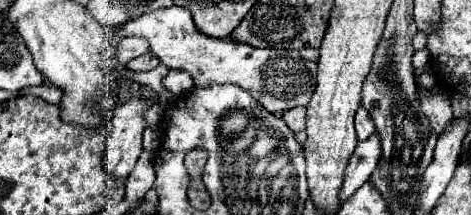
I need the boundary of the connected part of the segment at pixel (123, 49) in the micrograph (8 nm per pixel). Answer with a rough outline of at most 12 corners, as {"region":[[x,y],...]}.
{"region":[[124,37],[116,45],[122,65],[148,53],[148,41],[142,37]]}

